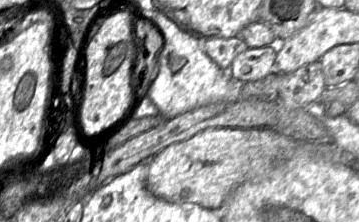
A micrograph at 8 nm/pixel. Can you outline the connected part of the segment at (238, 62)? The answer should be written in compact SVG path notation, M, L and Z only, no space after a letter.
M278 43L248 48L234 58L229 74L242 82L257 81L270 75L275 71L277 46Z

